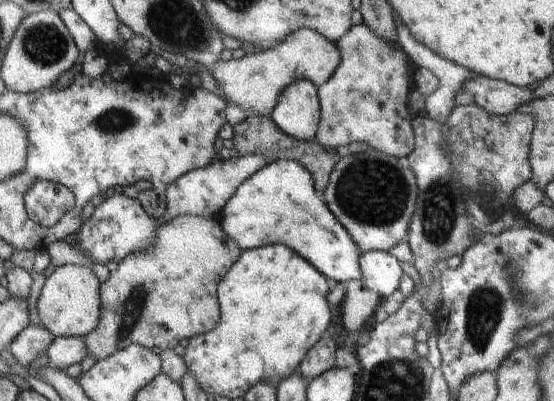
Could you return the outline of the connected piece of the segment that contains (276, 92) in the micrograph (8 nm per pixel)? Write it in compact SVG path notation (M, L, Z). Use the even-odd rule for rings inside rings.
M303 28L287 38L275 49L253 53L238 60L219 61L212 67L212 74L223 88L228 102L243 106L250 114L272 117L273 110L279 104L281 92L297 80L313 80L317 87L324 86L333 79L343 62L341 48L337 43L325 38L321 32Z

